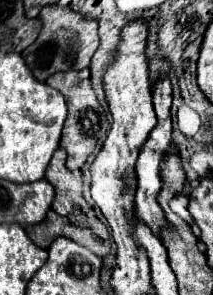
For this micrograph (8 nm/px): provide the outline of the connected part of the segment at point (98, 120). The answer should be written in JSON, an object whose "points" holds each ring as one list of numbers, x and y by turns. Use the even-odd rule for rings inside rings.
{"points":[[68,70,68,72,58,72,54,76,50,76,46,80,48,86,56,88,58,92,62,92,66,96,68,102,68,118,62,130,62,140,60,146,68,152,66,158,66,166,70,172,78,172,82,168,82,164,86,162,86,158,96,150,96,146,100,146,108,132,110,132,110,112,106,112,106,108,98,102,96,92,90,84,90,74,88,72,78,72,78,70]]}

